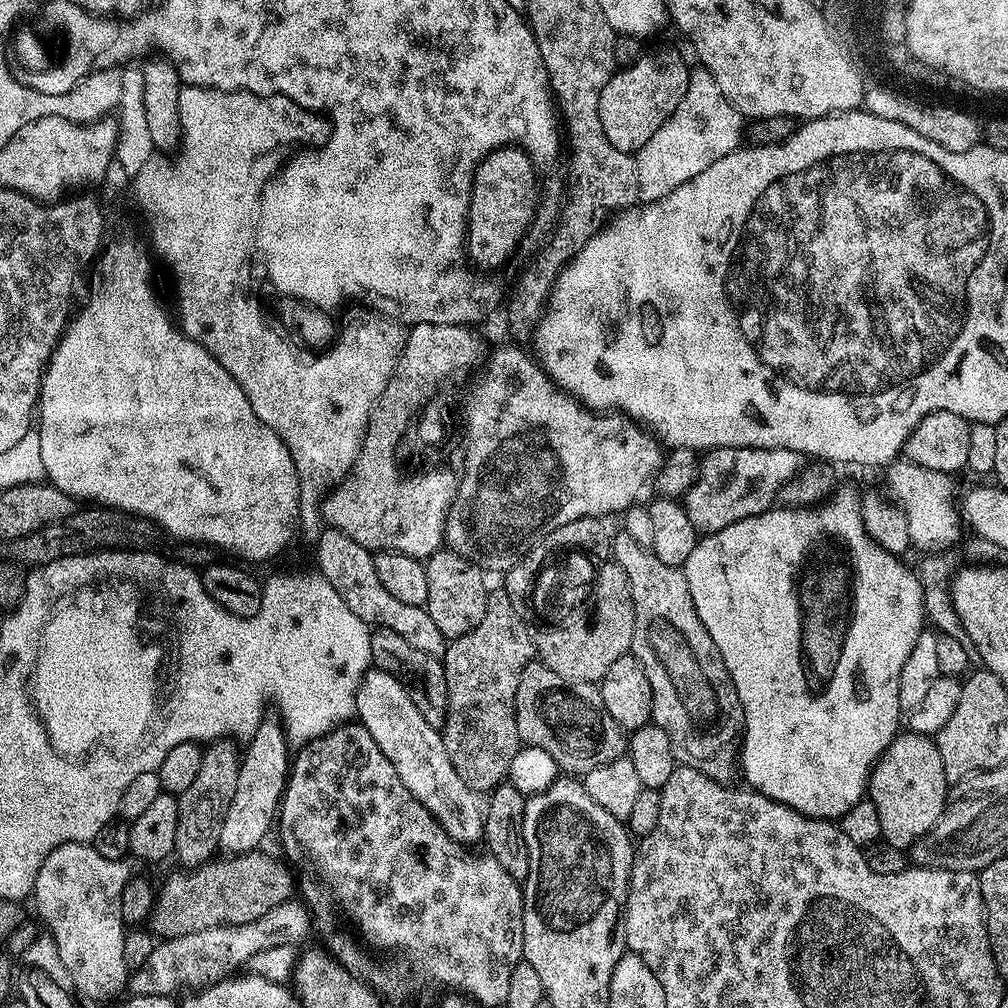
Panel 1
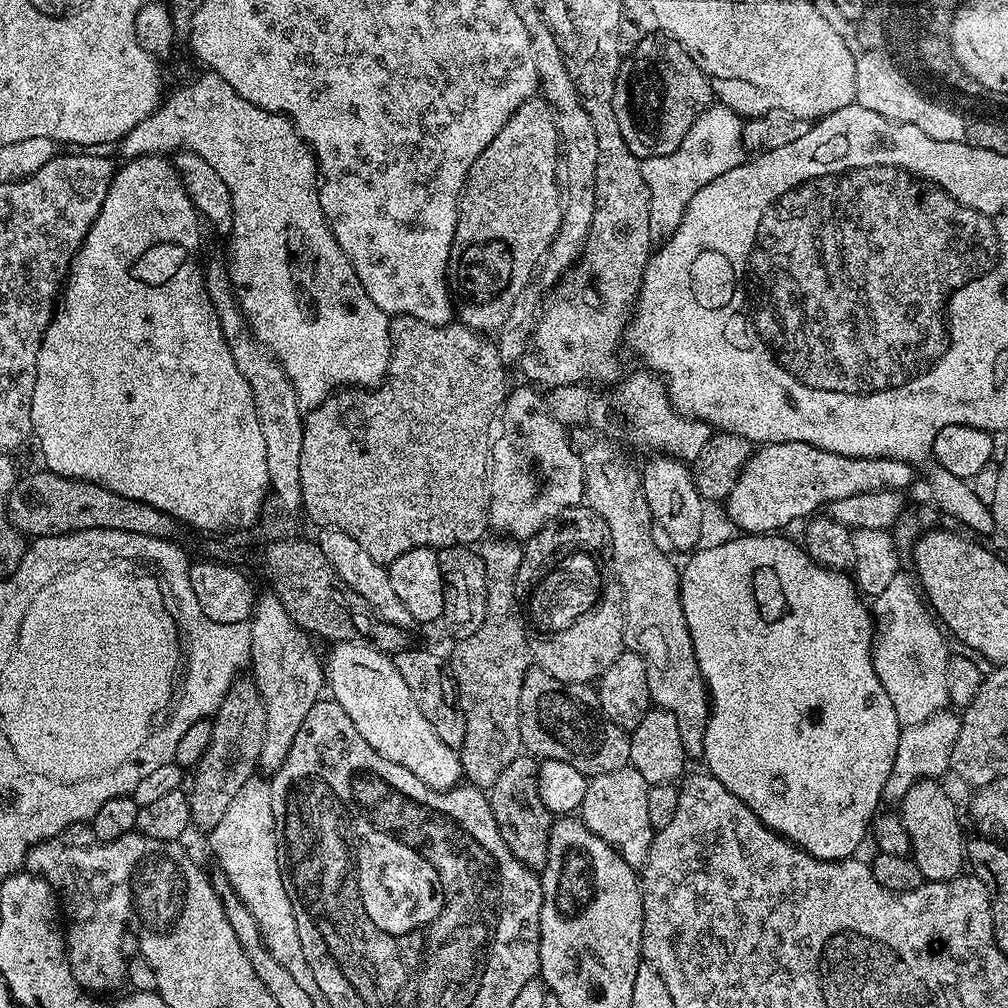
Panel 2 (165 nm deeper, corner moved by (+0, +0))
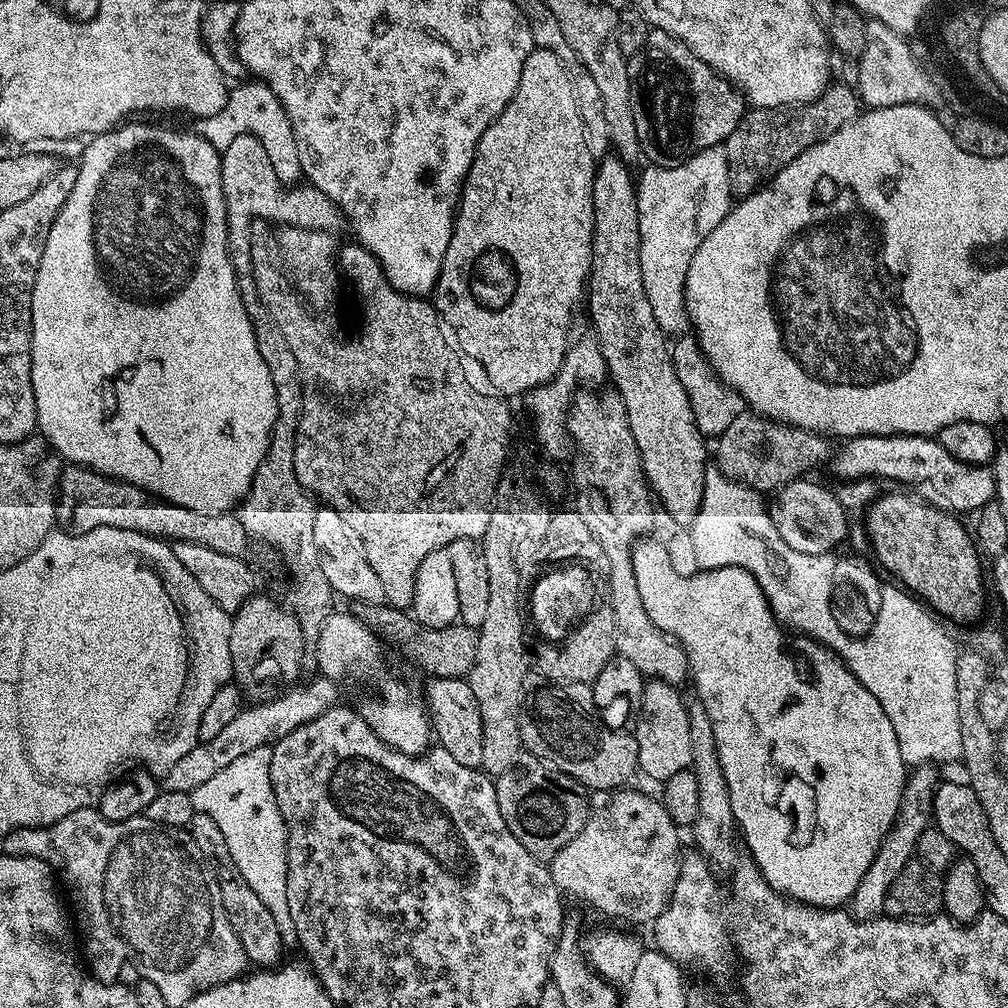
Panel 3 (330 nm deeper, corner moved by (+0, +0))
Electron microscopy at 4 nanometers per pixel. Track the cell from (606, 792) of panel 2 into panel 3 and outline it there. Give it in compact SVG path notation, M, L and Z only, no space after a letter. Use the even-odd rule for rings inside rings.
M620 790L607 801L604 808L597 808L589 815L584 828L550 861L550 871L554 882L565 897L573 896L616 920L625 920L628 924L651 925L660 917L662 910L672 897L674 886L680 873L680 832L681 829L670 818L663 803L644 792Z

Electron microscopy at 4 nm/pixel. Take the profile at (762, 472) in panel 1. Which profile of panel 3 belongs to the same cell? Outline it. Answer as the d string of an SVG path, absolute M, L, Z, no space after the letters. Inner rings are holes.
M853 436L841 444L844 445L841 448L837 447L830 457L832 472L837 476L837 481L873 477L881 482L893 480L896 484L924 484L925 490L933 496L929 497L953 514L961 514L960 512L976 514L996 497L991 467L958 462L958 458L954 458L954 454L950 454L950 450L946 450L946 446L942 446L939 439L930 436Z

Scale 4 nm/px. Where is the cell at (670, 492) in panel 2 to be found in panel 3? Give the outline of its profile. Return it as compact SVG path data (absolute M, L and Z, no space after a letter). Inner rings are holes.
M603 156L596 166L596 177L592 183L594 202L594 234L592 235L592 272L586 285L586 308L592 315L596 327L595 339L608 367L608 376L615 391L620 393L626 406L626 418L634 434L634 442L640 451L644 467L644 479L655 499L677 520L680 526L687 525L702 506L704 470L710 460L710 448L705 436L700 433L690 410L690 398L678 382L674 370L672 349L666 333L658 326L654 310L650 310L650 298L646 298L646 286L642 286L642 258L640 257L640 231L638 230L638 202L634 172L619 156Z

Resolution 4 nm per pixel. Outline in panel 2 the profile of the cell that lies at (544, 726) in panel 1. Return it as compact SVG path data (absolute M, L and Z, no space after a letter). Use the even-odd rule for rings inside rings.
M535 666L529 667L526 678L522 682L520 742L525 753L533 752L541 761L557 759L560 762L568 762L587 778L598 774L610 774L610 770L622 770L630 764L629 733L614 726L614 722L610 722L606 714L602 714L602 706L595 687L558 682L558 678L546 674L541 668Z

